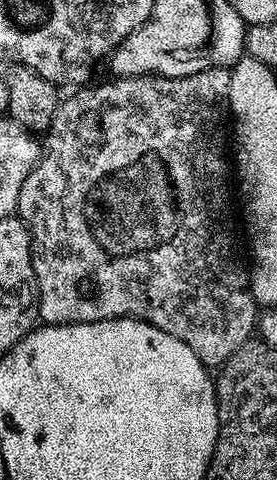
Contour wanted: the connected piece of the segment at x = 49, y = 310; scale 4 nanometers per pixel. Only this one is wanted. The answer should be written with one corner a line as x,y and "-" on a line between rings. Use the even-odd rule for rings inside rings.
209,67
188,77
166,79
162,75
131,75
120,77
103,87
91,86
79,90
71,99
63,98
54,120
45,132
44,146
38,164
28,173
18,198
17,218
30,230
30,256
34,280
38,286
38,317
43,324
99,323
105,319
139,319
151,323
164,333
172,333
176,341
184,341
207,369
221,368
245,343
251,342
260,308
254,302
250,289
250,267
242,256
244,243
238,240
240,223
234,220
234,207
230,204
232,163
226,160
228,143
228,85
230,72
225,67

